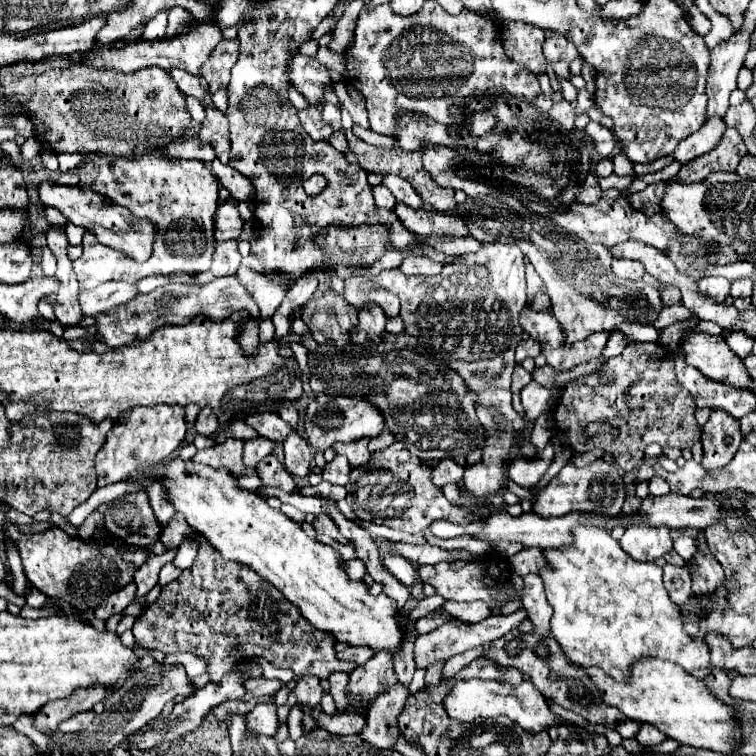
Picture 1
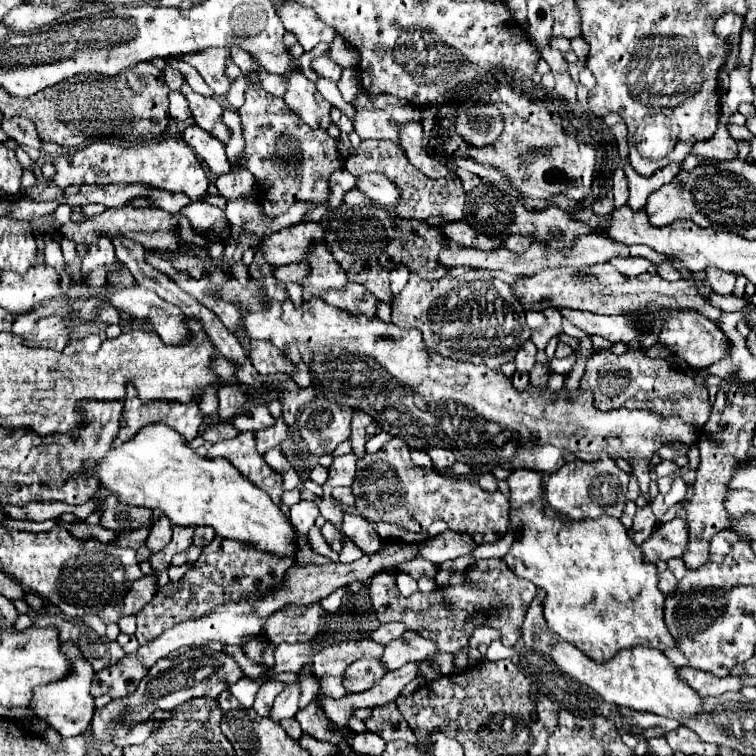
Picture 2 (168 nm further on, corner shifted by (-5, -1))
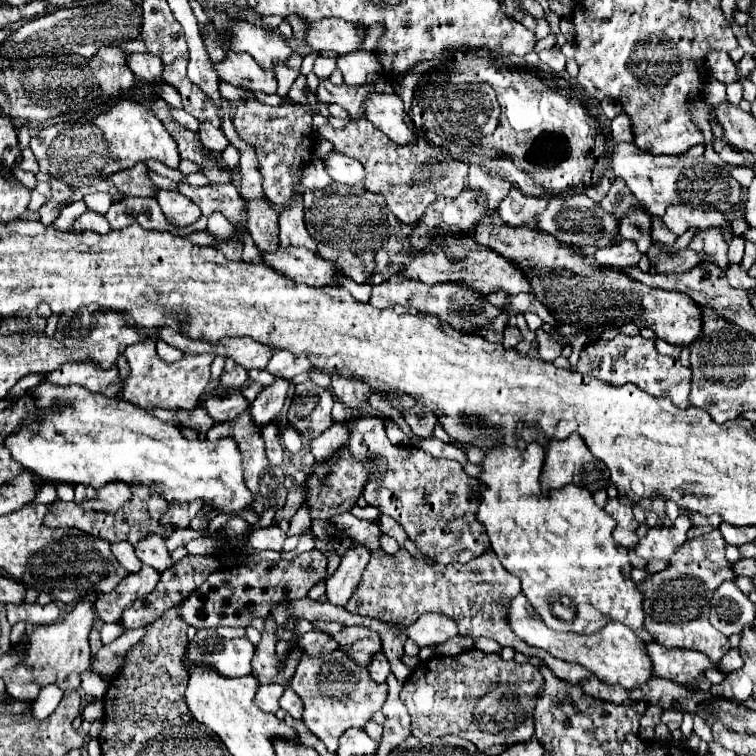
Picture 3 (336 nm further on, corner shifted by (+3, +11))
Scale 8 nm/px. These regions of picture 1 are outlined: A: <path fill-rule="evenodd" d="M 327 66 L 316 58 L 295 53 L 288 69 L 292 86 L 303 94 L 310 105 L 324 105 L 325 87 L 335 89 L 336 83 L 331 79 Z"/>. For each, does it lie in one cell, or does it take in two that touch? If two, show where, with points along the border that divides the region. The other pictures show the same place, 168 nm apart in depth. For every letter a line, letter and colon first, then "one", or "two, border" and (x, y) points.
A: one

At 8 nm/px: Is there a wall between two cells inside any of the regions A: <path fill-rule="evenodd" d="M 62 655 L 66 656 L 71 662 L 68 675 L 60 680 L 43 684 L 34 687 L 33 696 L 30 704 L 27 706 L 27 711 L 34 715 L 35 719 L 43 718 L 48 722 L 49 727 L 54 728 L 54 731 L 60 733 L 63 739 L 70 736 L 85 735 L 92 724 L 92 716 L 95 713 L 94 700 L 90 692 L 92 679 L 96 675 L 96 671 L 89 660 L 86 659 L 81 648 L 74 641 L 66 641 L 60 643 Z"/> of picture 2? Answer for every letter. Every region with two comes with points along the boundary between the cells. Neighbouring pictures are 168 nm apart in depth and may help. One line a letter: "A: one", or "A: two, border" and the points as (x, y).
A: one

